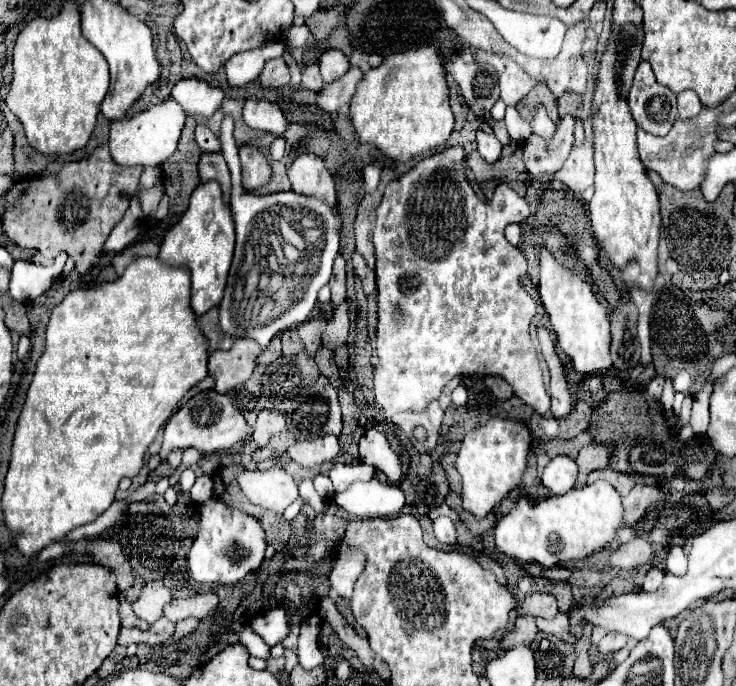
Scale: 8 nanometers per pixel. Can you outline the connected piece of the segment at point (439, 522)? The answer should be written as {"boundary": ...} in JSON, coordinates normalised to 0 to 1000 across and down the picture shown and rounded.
{"boundary":[[[595,752],[590,758],[590,781],[598,793],[617,796],[620,793],[620,770],[609,752]]]}

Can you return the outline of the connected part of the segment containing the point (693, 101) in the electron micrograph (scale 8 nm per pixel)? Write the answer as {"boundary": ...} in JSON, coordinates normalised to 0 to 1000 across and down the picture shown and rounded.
{"boundary":[[[929,131],[929,134],[921,137],[918,157],[921,157],[921,172],[932,175],[932,172],[943,172],[946,166],[951,166],[954,152],[951,152],[951,146],[948,146],[948,140],[943,134]]]}

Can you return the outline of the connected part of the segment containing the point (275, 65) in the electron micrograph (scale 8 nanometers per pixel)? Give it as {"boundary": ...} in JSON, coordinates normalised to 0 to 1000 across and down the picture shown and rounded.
{"boundary":[[[386,85],[364,87],[353,108],[353,122],[364,128],[383,128],[391,120],[394,120],[394,102],[391,102],[391,117],[389,117],[389,87]]]}

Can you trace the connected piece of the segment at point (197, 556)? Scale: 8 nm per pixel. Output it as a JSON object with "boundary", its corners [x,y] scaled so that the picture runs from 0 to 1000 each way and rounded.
{"boundary":[[[299,726],[272,735],[272,773],[255,805],[255,828],[272,851],[304,851],[304,845],[329,845],[337,834],[351,831],[359,816],[364,790],[353,761],[323,741],[310,738]]]}

